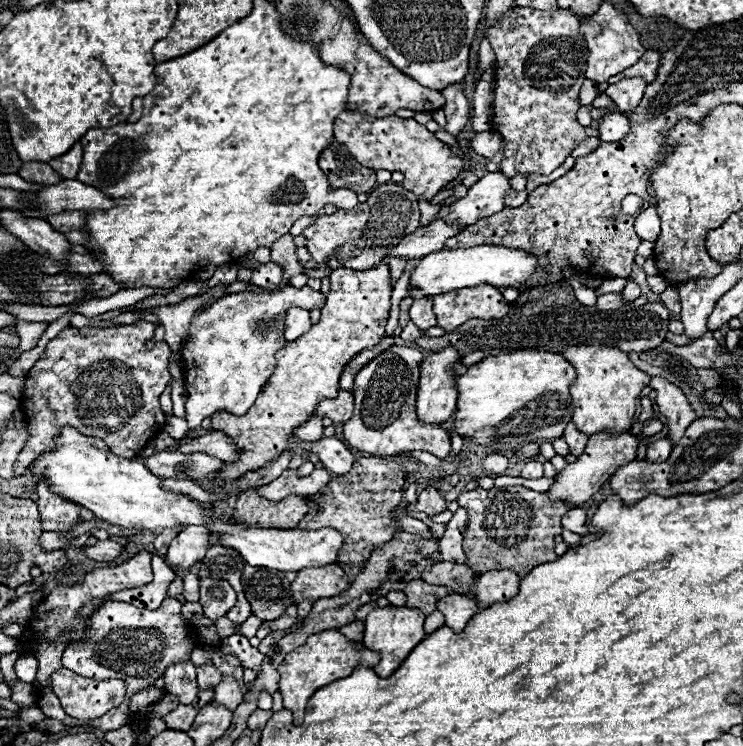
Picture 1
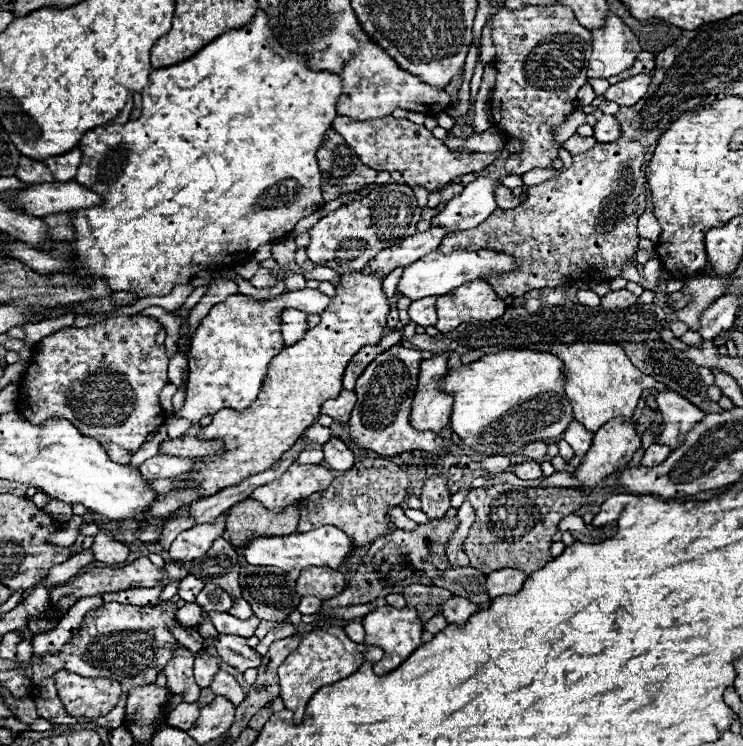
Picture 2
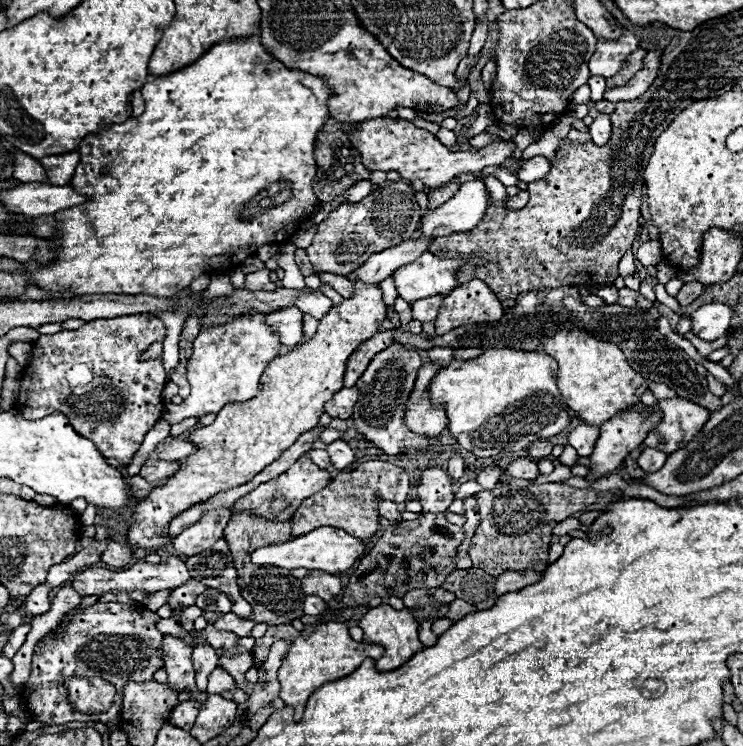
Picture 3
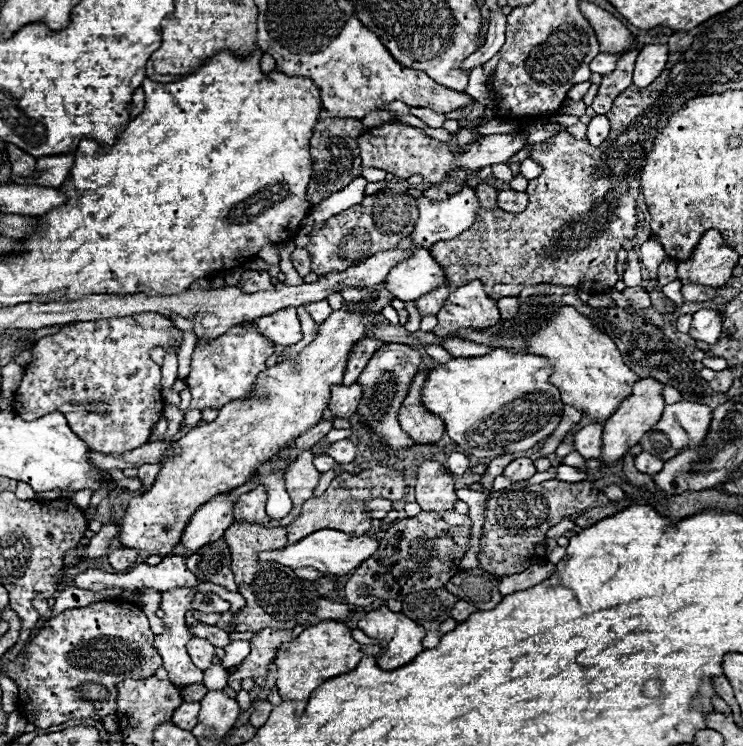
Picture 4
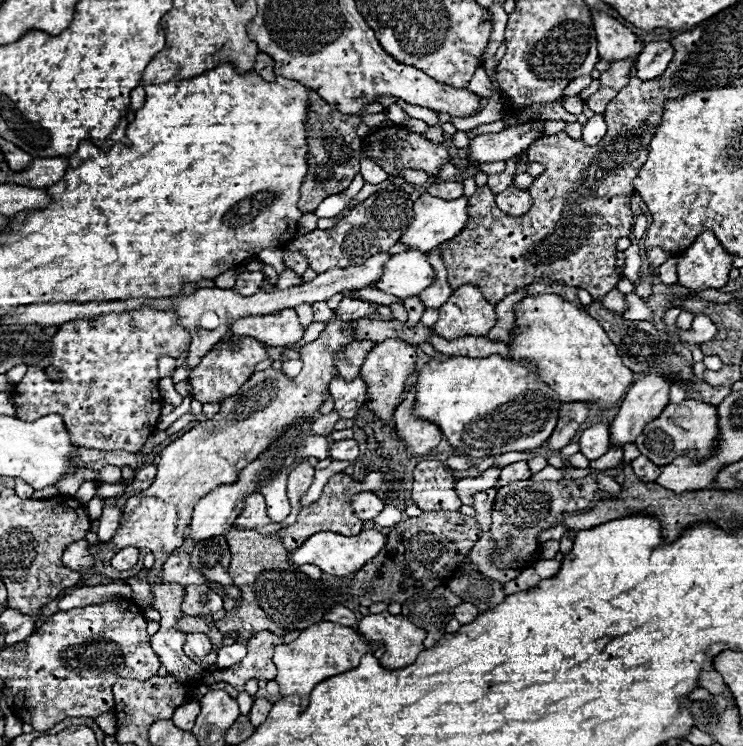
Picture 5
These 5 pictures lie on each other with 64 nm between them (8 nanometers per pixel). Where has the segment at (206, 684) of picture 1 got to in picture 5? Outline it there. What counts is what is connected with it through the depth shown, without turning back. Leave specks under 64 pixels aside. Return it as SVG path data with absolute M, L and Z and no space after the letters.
M188 634L186 644L184 644L184 652L194 660L194 662L202 662L202 658L212 652L212 642L204 636L204 634Z

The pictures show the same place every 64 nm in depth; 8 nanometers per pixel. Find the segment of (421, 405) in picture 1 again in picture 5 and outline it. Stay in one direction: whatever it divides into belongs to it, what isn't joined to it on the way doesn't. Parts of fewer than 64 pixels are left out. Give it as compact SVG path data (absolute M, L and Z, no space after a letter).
M416 384L410 386L406 398L396 408L394 414L396 434L410 448L412 454L422 456L438 446L438 442L442 440L442 432L436 424L414 416L414 402L416 402Z

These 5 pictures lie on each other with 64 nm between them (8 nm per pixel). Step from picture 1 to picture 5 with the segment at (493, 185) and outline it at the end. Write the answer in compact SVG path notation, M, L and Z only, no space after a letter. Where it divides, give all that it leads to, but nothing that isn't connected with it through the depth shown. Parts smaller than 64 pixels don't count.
M422 194L416 202L414 202L414 220L408 226L408 232L404 232L404 236L400 238L400 242L404 242L408 248L416 248L422 252L430 252L434 248L438 248L442 242L452 240L456 234L460 234L460 230L464 230L466 222L468 222L468 196L460 196L456 200L440 200L434 198L430 194Z

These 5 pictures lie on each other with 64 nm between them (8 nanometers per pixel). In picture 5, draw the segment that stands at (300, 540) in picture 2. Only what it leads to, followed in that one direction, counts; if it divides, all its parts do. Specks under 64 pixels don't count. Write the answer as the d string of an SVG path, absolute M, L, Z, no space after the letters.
M372 528L360 532L358 536L342 536L336 532L316 532L298 550L288 552L288 558L294 566L314 564L322 572L328 572L332 576L346 576L360 570L360 566L364 566L364 562L374 558L384 548L384 544L386 544L386 534Z

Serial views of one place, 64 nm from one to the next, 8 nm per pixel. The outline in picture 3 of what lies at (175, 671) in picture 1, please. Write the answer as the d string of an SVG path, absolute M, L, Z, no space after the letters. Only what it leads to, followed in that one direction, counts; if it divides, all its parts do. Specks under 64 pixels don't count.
M164 638L164 670L168 672L168 686L172 686L176 692L190 690L190 696L198 696L198 688L194 682L194 668L192 668L192 648L174 638Z

